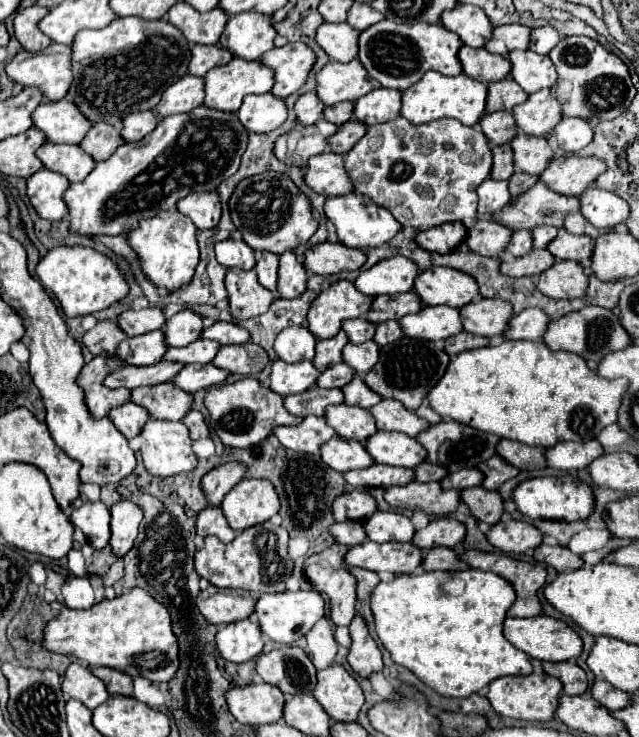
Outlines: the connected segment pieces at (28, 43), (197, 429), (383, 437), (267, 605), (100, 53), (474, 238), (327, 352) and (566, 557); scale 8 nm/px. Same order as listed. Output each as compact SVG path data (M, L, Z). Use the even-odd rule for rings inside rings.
M30 6L20 10L14 16L14 36L20 42L20 46L28 52L38 52L44 50L50 40L46 40L46 36L38 30L38 22L48 14L48 8L42 6Z
M190 410L190 412L182 418L182 422L188 426L188 430L190 430L190 438L192 438L192 440L208 438L208 436L210 436L210 434L208 434L208 426L206 426L206 422L204 422L204 418L202 418L200 412Z
M376 432L364 442L364 448L374 462L388 466L414 468L426 458L426 450L414 438L398 432Z
M316 590L280 592L280 594L260 594L256 600L256 616L260 630L280 644L292 644L306 636L306 632L324 616L324 598Z
M114 18L106 28L80 30L72 42L72 84L68 100L92 122L118 126L128 114L152 110L164 90L188 72L190 44L166 20Z
M478 220L468 232L466 232L466 246L480 256L496 258L510 240L512 230L494 222L494 220Z
M340 330L336 336L328 338L328 340L320 340L320 342L316 344L316 356L314 356L312 364L314 364L320 372L326 370L326 368L332 366L332 364L338 364L340 358L342 358L342 348L344 348L346 344L348 344L348 338L346 338L346 334L342 334L342 330Z
M540 544L534 550L534 558L542 564L548 564L552 568L556 568L558 572L566 572L566 570L578 570L584 566L584 560L580 556L576 556L574 552L570 552L566 546L546 546Z

